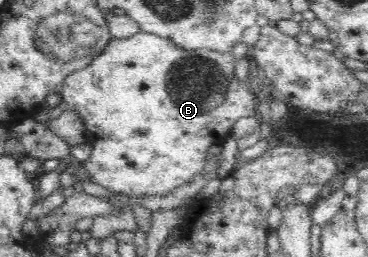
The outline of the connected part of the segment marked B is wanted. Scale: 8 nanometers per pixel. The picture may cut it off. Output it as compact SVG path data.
M137 31L129 38L111 38L107 46L100 52L90 55L90 63L82 69L76 70L71 73L64 80L62 90L62 100L70 105L70 110L77 113L81 120L84 122L87 130L95 130L95 142L93 142L93 149L90 157L72 166L71 172L77 175L77 179L82 183L87 180L108 188L117 194L125 194L127 196L142 197L142 196L165 196L169 192L173 192L175 188L182 184L187 184L191 181L193 176L202 171L205 166L207 148L211 144L222 145L226 138L235 126L235 122L244 116L258 116L256 110L257 98L252 93L250 86L247 82L240 82L235 77L235 62L233 61L232 52L219 52L217 50L203 50L192 51L183 50L179 48L174 42L168 38L157 36L156 34Z

